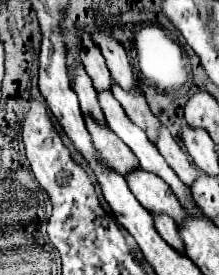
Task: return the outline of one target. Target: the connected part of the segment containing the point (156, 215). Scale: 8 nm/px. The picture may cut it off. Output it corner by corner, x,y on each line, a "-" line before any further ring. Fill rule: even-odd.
151,212
151,216
153,216
153,222
155,222
155,228
157,228
159,236
169,246
173,246
175,250
181,250
183,252
183,244
179,244
179,236
175,236
175,220
171,216
161,214
161,212

